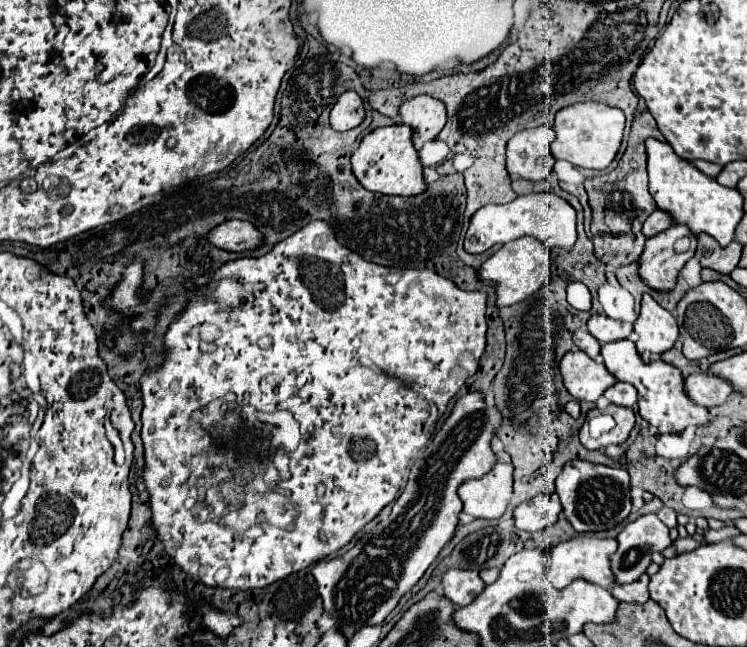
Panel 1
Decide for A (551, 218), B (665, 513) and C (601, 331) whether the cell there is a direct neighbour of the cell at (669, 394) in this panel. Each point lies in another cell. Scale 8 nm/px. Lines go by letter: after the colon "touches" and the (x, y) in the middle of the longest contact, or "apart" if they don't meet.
A: apart
B: apart
C: touches (615, 340)

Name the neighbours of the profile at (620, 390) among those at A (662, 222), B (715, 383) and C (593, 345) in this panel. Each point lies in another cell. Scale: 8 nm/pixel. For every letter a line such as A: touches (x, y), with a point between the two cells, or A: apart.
A: apart
B: apart
C: apart

